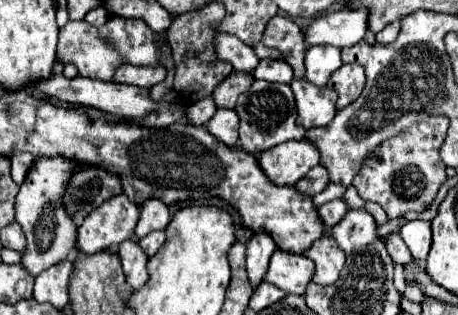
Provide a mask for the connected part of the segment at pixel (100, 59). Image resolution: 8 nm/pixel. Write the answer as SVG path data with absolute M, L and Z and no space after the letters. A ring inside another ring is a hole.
M108 17L102 27L92 27L86 21L68 21L60 29L58 39L58 57L62 63L74 63L84 77L112 81L112 75L120 63L132 65L160 65L160 49L154 43L154 31L140 19ZM112 43L112 45L102 45Z

